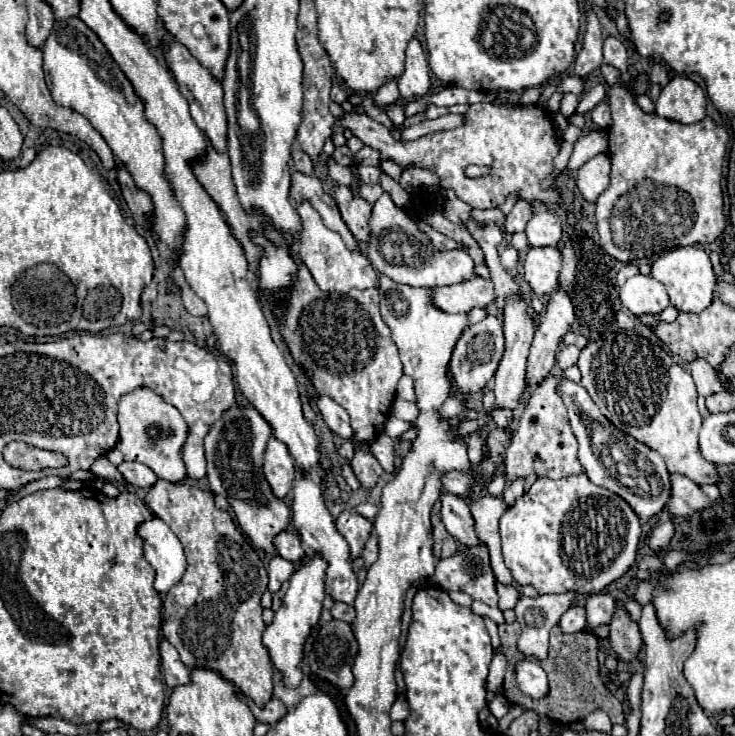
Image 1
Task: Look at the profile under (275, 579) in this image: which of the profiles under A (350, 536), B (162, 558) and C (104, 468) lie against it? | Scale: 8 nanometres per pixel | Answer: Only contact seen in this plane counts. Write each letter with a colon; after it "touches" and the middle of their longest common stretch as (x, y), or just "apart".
A: apart
B: apart
C: apart

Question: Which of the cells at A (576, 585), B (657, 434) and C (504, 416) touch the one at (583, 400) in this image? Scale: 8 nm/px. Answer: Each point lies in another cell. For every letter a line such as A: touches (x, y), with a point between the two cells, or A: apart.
A: touches (616, 494)
B: touches (622, 430)
C: apart

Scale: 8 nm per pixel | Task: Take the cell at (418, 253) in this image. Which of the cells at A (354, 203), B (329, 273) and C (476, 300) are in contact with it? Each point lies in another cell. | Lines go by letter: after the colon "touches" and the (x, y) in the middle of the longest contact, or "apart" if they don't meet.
A: touches (368, 225)
B: touches (370, 262)
C: touches (453, 284)

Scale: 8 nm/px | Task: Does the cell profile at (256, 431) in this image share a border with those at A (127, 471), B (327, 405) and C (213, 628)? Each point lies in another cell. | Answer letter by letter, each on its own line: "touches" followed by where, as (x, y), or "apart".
A: apart
B: apart
C: touches (242, 531)

